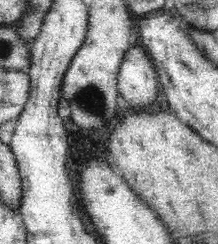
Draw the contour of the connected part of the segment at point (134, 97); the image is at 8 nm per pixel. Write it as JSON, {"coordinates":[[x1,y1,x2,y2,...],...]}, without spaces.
{"coordinates":[[132,46,132,50,126,50,123,55,117,78,120,98,130,108,152,108,159,87,153,61,138,46]]}

